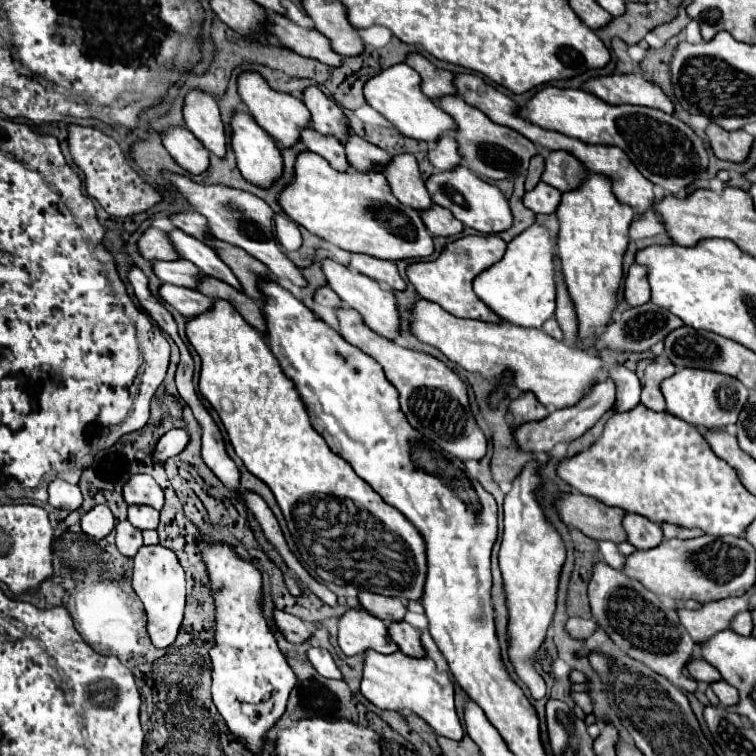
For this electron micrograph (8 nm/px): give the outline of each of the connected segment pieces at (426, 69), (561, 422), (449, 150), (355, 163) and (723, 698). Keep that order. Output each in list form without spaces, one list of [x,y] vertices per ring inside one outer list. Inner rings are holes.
[[[409,53],[405,63],[409,63],[419,75],[421,75],[421,91],[429,97],[441,97],[441,95],[451,95],[455,93],[453,87],[453,73],[437,69],[435,65],[431,65],[423,55],[419,53]]]
[[[603,381],[597,387],[593,387],[579,405],[575,407],[567,407],[567,409],[559,409],[553,411],[551,415],[547,415],[541,421],[529,421],[525,425],[517,425],[517,429],[511,429],[511,435],[517,443],[517,447],[525,453],[549,453],[553,449],[555,443],[559,441],[573,441],[577,437],[581,437],[587,429],[591,429],[605,411],[609,411],[615,403],[615,385],[611,381]]]
[[[443,135],[439,141],[435,141],[429,149],[429,161],[439,171],[449,171],[461,163],[461,157],[457,155],[457,141],[453,135]]]
[[[353,131],[347,133],[345,139],[345,153],[347,153],[347,161],[351,163],[351,167],[361,169],[361,171],[369,171],[369,169],[379,169],[381,165],[389,163],[391,155],[387,151],[383,151],[381,147],[365,141],[363,137],[355,135]]]
[[[723,679],[711,683],[709,687],[715,691],[715,695],[719,697],[721,705],[735,705],[735,703],[739,701],[739,693],[737,693],[737,689],[731,687],[731,685],[729,685],[727,681],[723,681]]]

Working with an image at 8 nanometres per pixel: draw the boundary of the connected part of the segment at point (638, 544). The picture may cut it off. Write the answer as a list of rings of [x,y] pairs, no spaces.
[[[625,513],[623,527],[627,531],[627,541],[635,549],[651,549],[663,541],[663,533],[659,523],[649,521],[647,517],[637,517],[635,513]]]

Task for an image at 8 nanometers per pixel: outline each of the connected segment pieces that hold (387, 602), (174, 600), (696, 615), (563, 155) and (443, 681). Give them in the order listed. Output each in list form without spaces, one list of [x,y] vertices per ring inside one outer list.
[[[361,591],[359,593],[359,603],[375,617],[383,619],[383,621],[401,621],[405,615],[405,605],[401,599],[393,599],[393,597],[383,597],[383,595],[375,595],[375,593],[367,593]]]
[[[161,545],[141,547],[135,555],[135,569],[133,569],[133,589],[145,605],[147,611],[147,631],[151,643],[155,647],[169,647],[181,629],[183,611],[185,611],[185,575],[183,567],[179,565],[175,553]]]
[[[749,593],[741,597],[725,597],[721,601],[705,603],[697,611],[689,611],[685,607],[677,609],[677,615],[681,619],[681,625],[689,631],[695,643],[709,639],[717,631],[723,631],[731,625],[731,619],[749,609]]]
[[[549,151],[541,179],[559,191],[575,189],[585,177],[585,167],[569,151]]]
[[[369,649],[369,653],[365,655],[361,693],[379,709],[393,709],[393,711],[411,709],[421,719],[425,719],[435,729],[437,735],[455,741],[463,737],[463,727],[453,705],[453,683],[449,679],[449,673],[439,671],[431,657],[415,659],[401,651],[383,655]]]

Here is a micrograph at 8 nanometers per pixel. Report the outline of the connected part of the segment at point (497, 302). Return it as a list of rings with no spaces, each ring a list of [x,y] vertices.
[[[531,225],[521,235],[513,237],[507,245],[503,259],[475,277],[473,291],[503,321],[517,323],[529,329],[541,329],[543,323],[555,313],[555,271],[551,235],[541,225]]]

